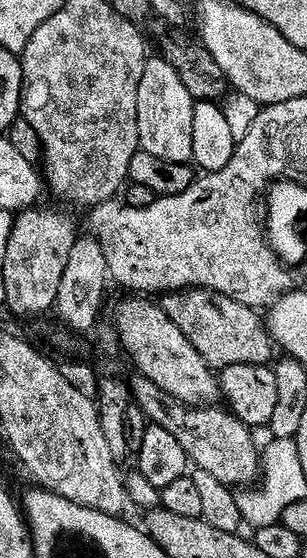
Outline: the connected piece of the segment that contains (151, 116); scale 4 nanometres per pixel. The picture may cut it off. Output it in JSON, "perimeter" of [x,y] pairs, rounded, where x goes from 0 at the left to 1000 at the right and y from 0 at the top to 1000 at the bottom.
{"perimeter":[[[524,100],[492,102],[469,120],[459,152],[450,158],[450,219],[459,271],[498,276],[541,290],[609,294],[629,276],[632,194],[638,181],[606,154],[596,152],[580,129]]]}

